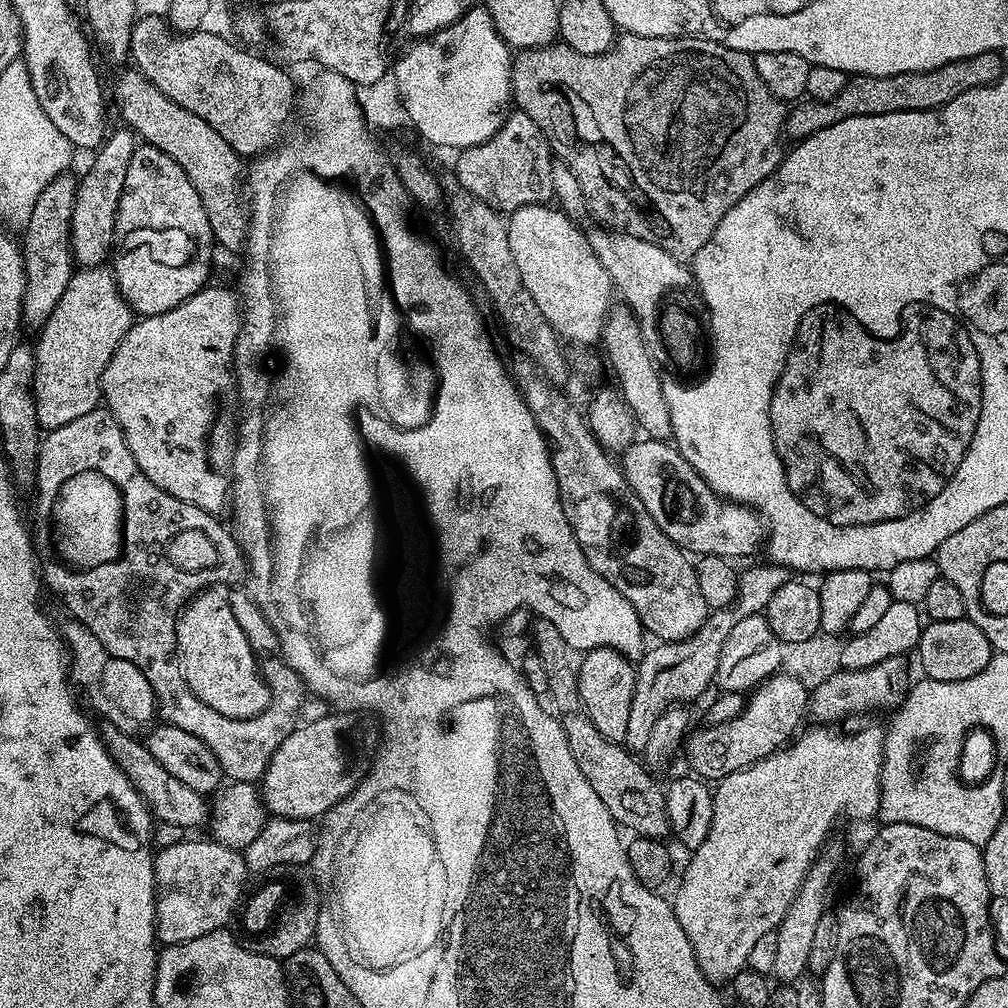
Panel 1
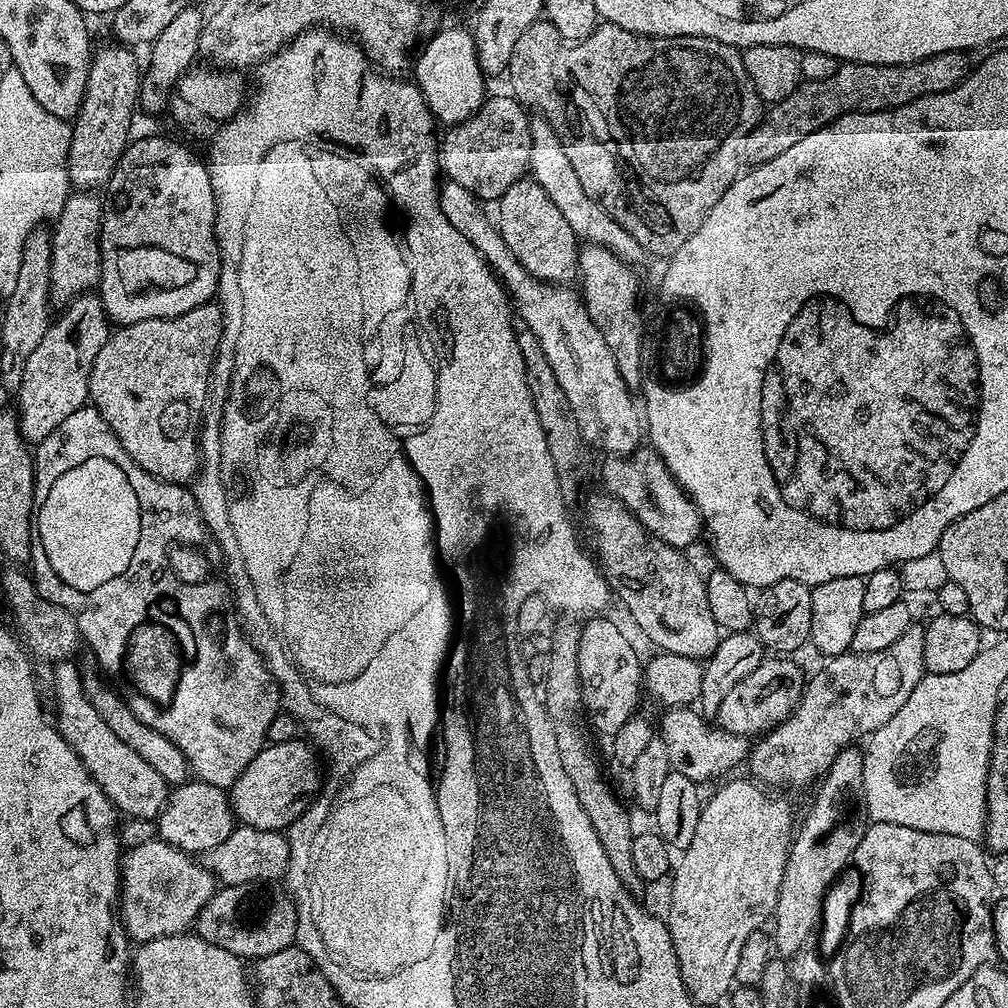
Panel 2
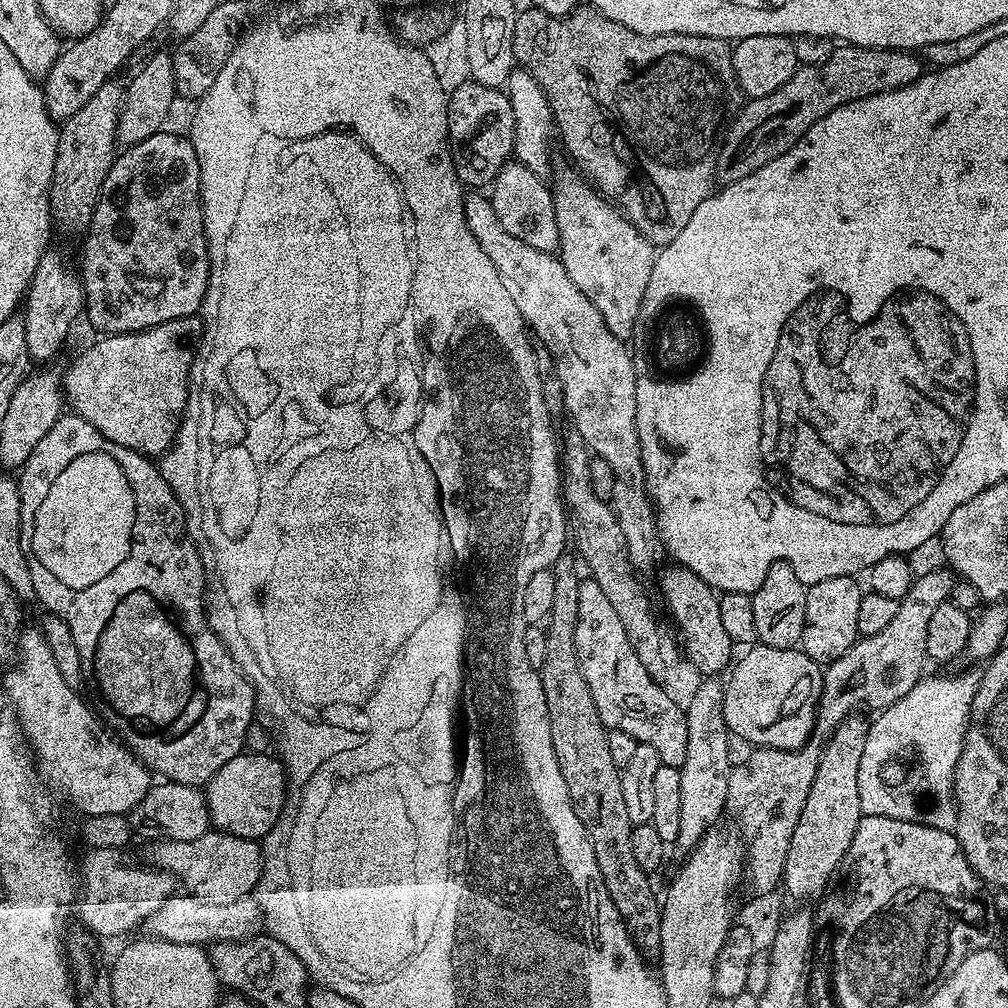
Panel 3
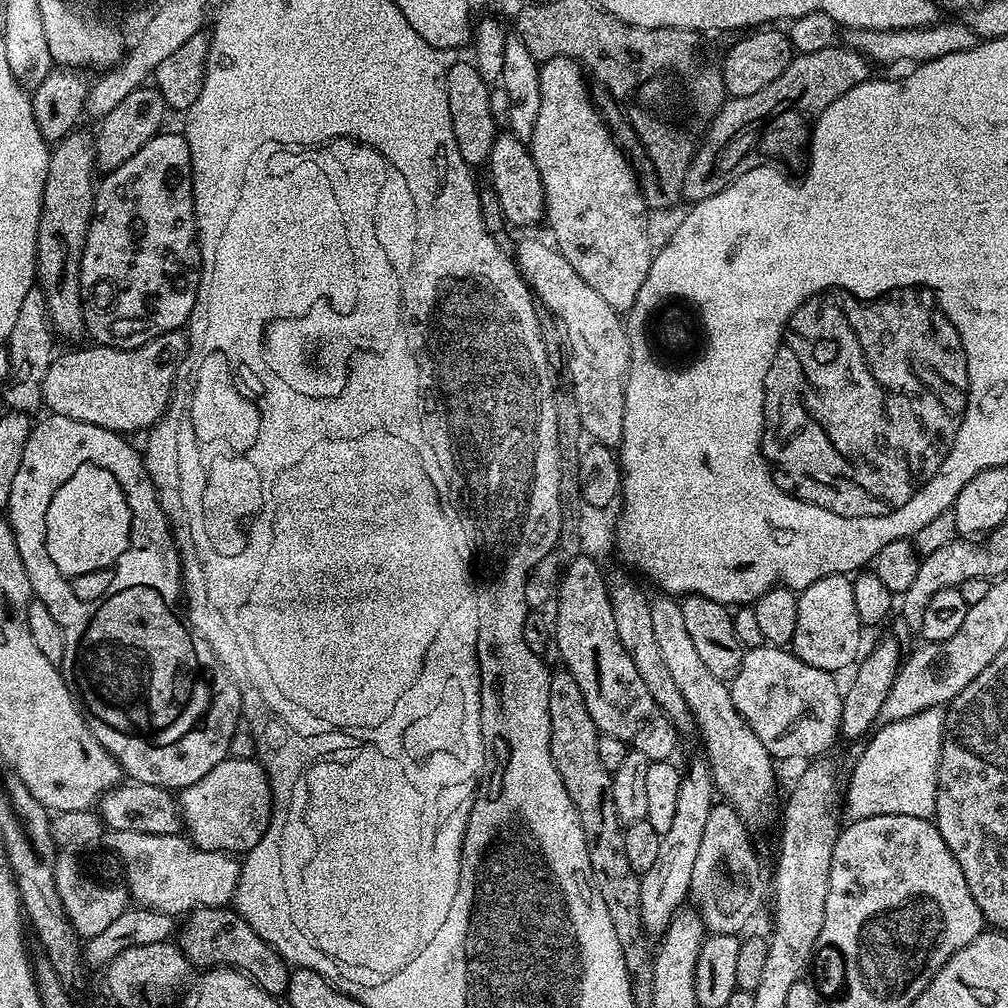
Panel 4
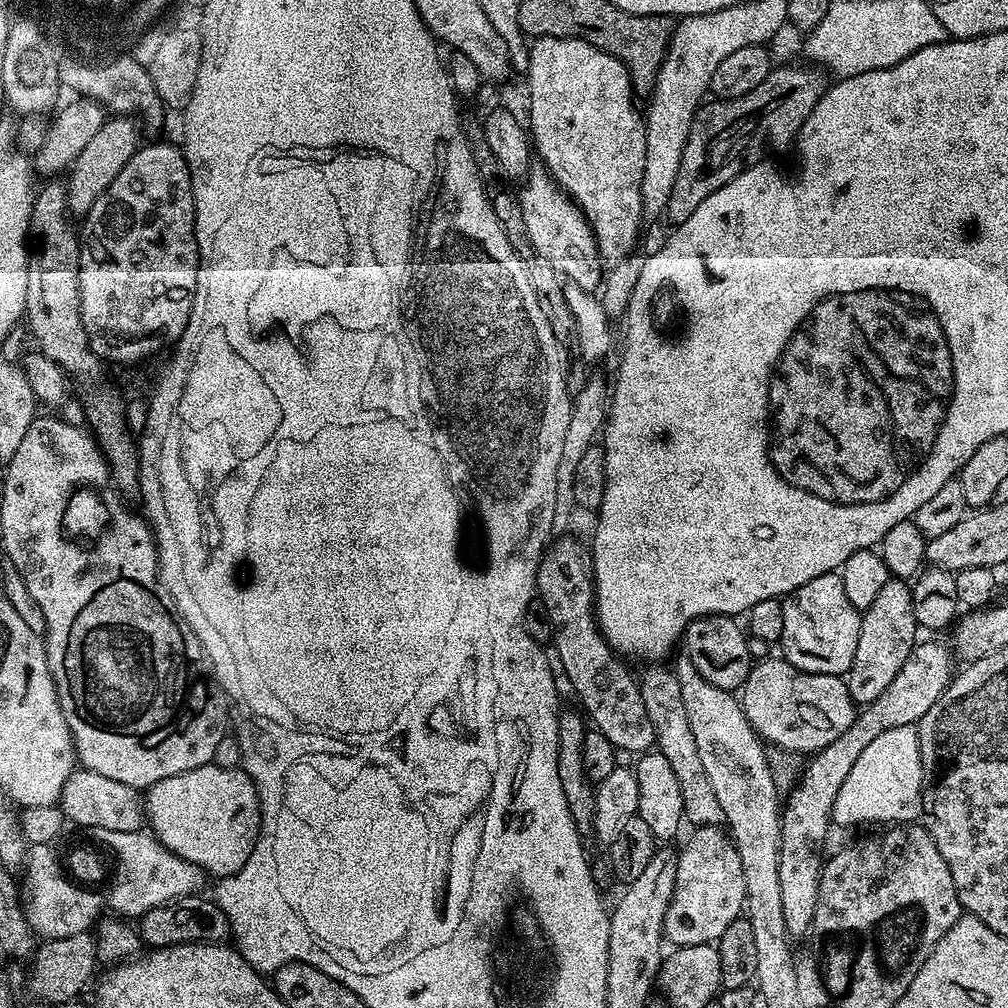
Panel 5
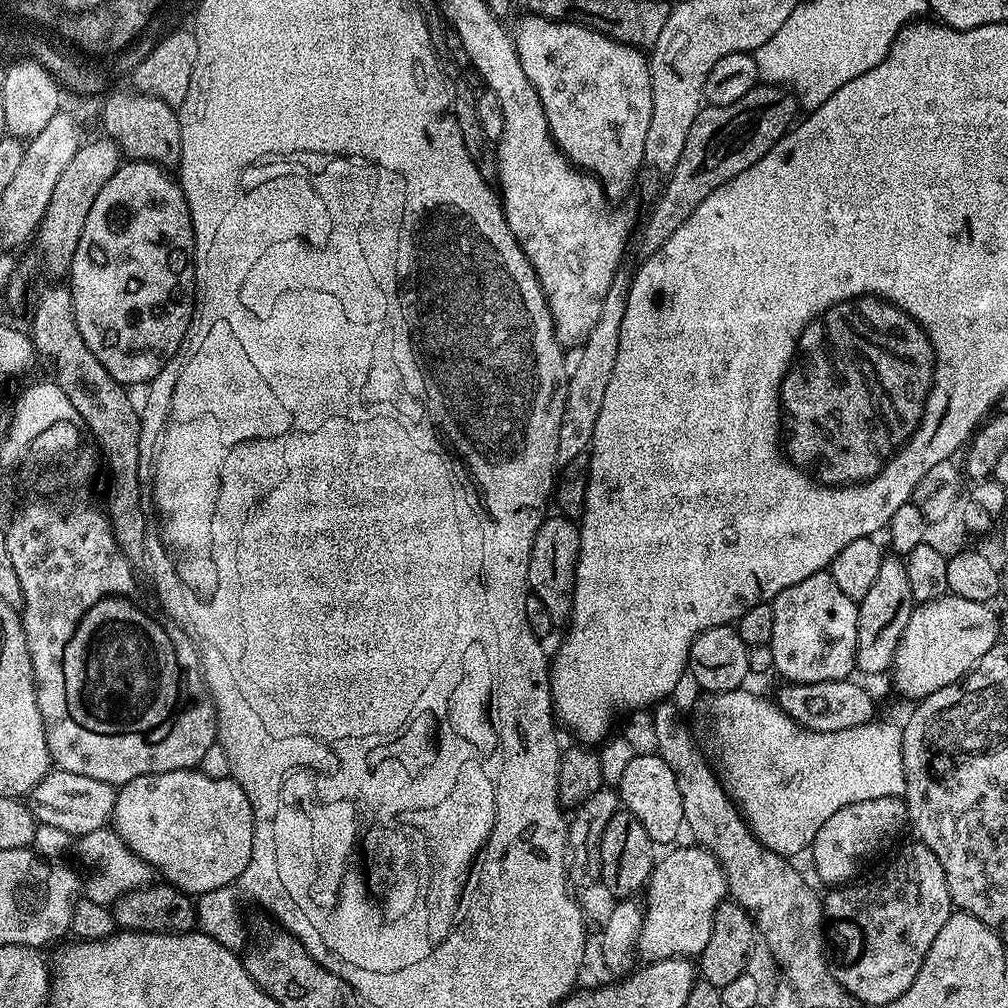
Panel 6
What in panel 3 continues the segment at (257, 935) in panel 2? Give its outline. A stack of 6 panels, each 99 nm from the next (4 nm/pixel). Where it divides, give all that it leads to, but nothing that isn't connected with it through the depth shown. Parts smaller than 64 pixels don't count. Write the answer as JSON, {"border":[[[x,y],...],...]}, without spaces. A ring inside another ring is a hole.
{"border":[[[174,894],[167,903],[154,910],[154,914],[150,914],[150,918],[142,926],[143,935],[147,939],[201,946],[252,940],[264,931],[264,912],[258,906],[255,895],[243,896],[234,902],[219,904],[206,902],[197,896]]]}

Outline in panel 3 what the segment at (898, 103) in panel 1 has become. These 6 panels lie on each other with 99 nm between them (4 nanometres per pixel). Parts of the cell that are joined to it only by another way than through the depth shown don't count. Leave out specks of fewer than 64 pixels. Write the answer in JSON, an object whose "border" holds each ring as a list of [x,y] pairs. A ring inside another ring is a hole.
{"border":[[[837,47],[836,52],[830,54],[830,58],[826,58],[826,62],[805,64],[797,68],[794,78],[790,78],[790,82],[786,82],[786,86],[778,86],[778,90],[774,90],[774,94],[766,94],[757,100],[749,99],[741,107],[740,113],[728,125],[728,131],[722,137],[720,154],[716,157],[716,180],[721,185],[741,180],[746,174],[766,166],[766,162],[791,150],[808,133],[810,126],[814,126],[814,122],[818,122],[826,114],[830,114],[830,110],[854,102],[858,98],[866,98],[874,94],[898,90],[902,86],[910,86],[919,76],[923,76],[925,71],[925,61],[912,50]]]}

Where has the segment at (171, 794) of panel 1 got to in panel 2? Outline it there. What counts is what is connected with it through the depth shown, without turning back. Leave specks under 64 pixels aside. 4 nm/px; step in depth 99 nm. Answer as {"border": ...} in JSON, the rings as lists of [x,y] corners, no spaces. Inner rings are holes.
{"border":[[[71,659],[62,660],[54,671],[60,732],[78,754],[86,770],[98,782],[106,798],[110,798],[117,813],[128,818],[137,816],[143,820],[155,821],[164,811],[170,785],[162,778],[162,774],[158,774],[158,770],[152,769],[135,750],[130,750],[130,746],[122,742],[122,738],[118,738],[118,734],[114,734],[114,730],[110,730],[110,726],[106,726],[102,714],[98,714],[98,710],[94,710],[94,706],[84,696],[84,687],[80,681],[81,669],[72,664]]]}

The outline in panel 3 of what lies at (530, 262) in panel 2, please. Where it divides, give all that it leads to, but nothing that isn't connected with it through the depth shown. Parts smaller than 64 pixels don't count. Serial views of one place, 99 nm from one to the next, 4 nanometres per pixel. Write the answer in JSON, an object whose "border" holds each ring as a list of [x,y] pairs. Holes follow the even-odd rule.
{"border":[[[508,162],[490,184],[490,199],[498,222],[502,222],[502,230],[514,234],[526,246],[534,246],[534,250],[555,253],[560,246],[558,218],[554,214],[552,188],[544,184],[547,184],[545,177],[534,174],[534,170]]]}

